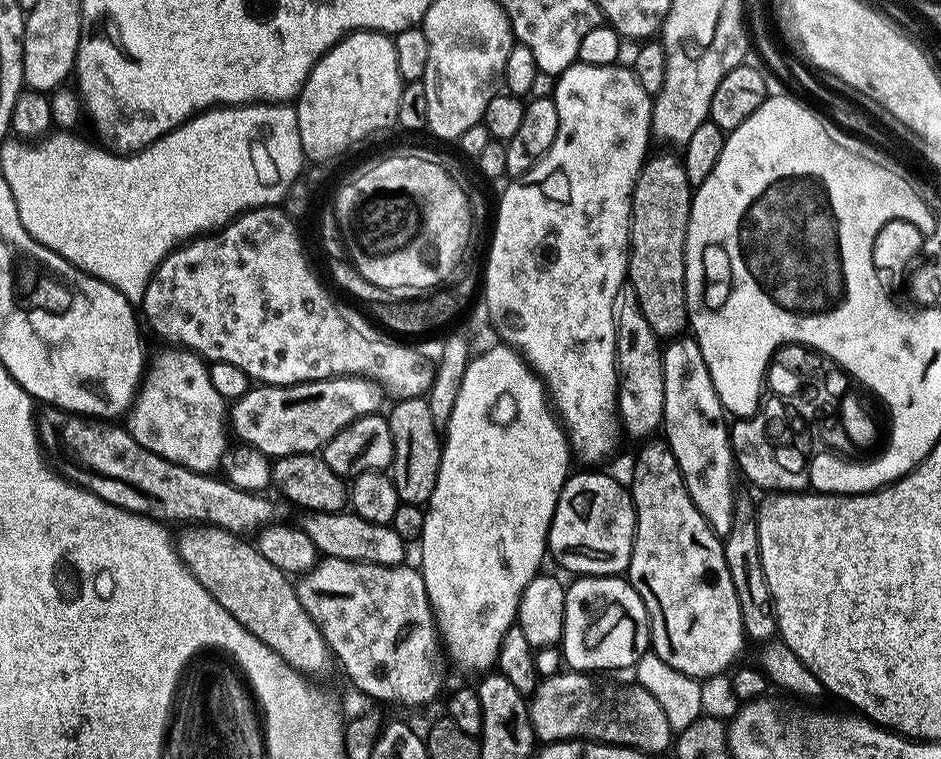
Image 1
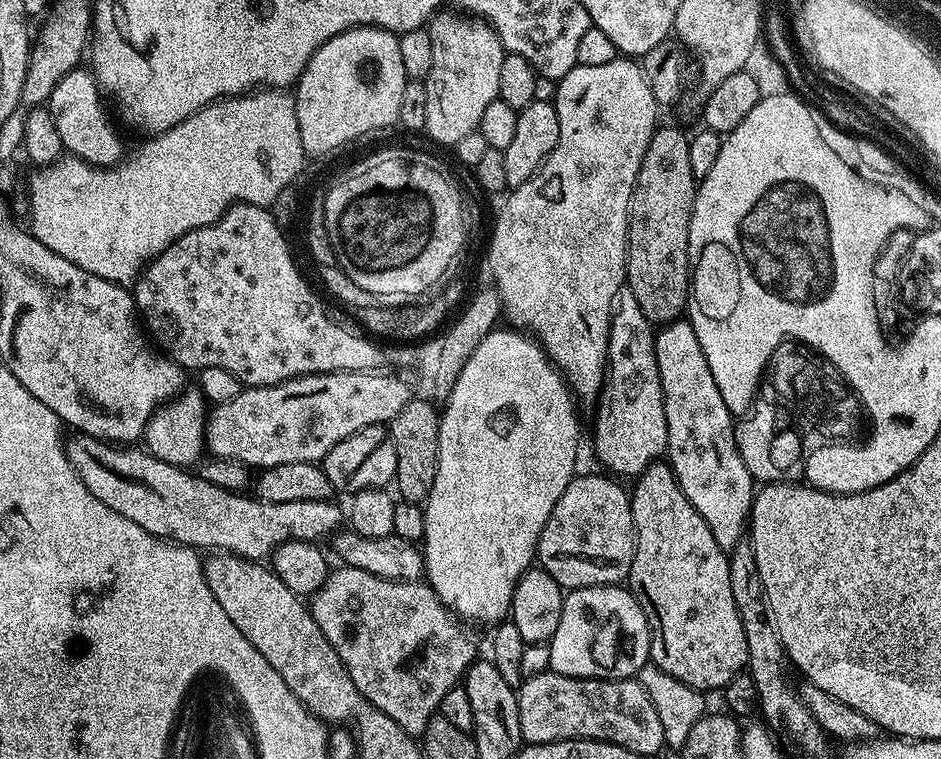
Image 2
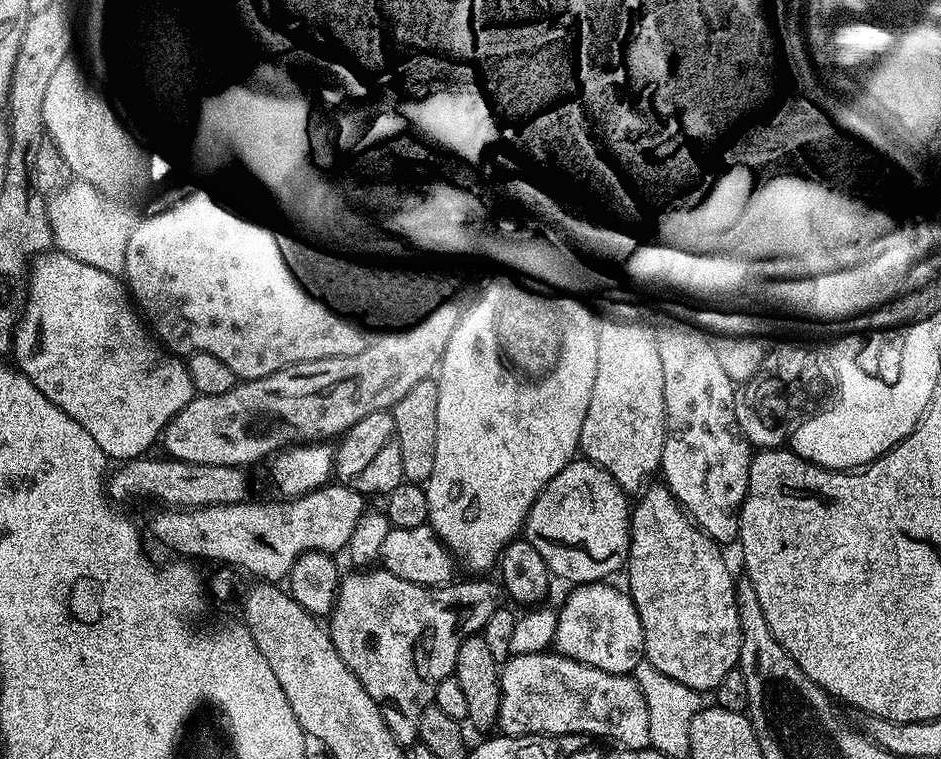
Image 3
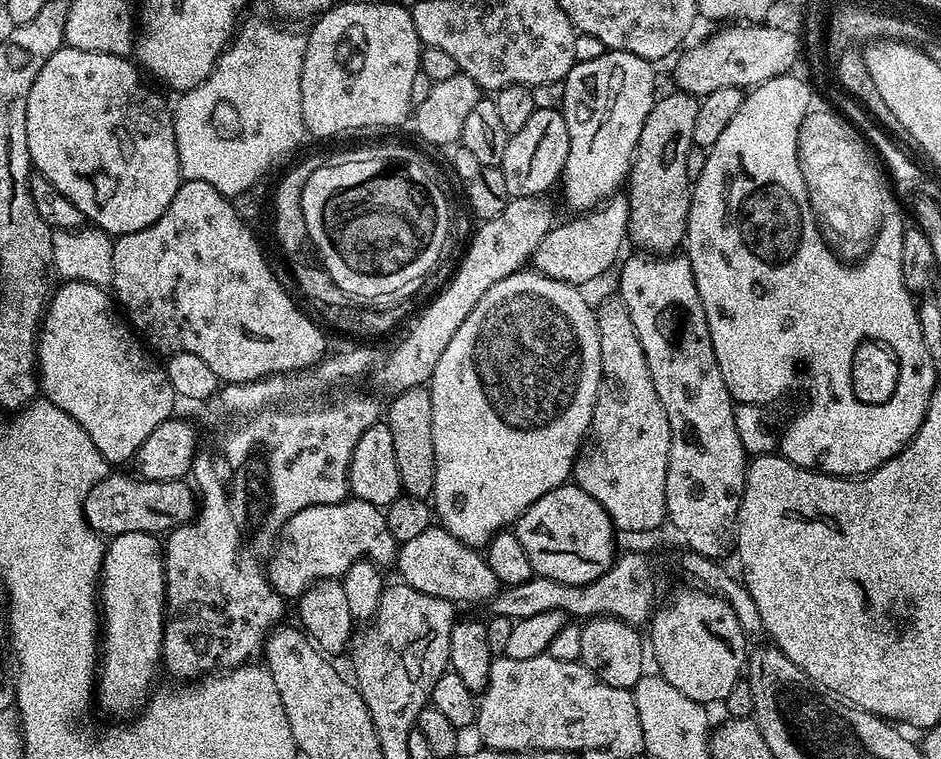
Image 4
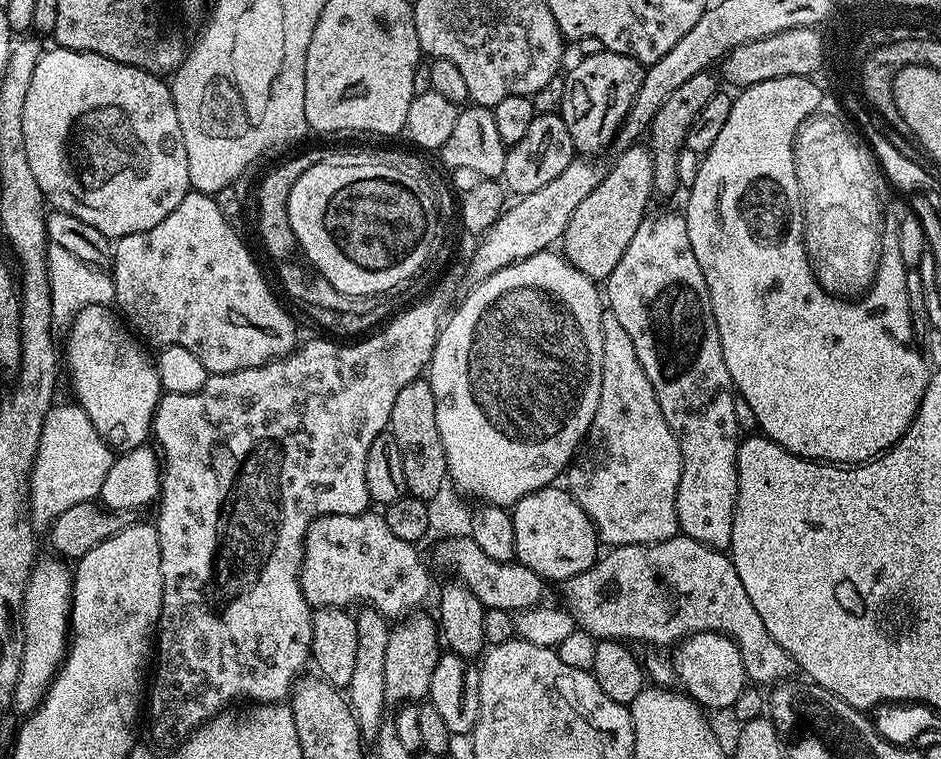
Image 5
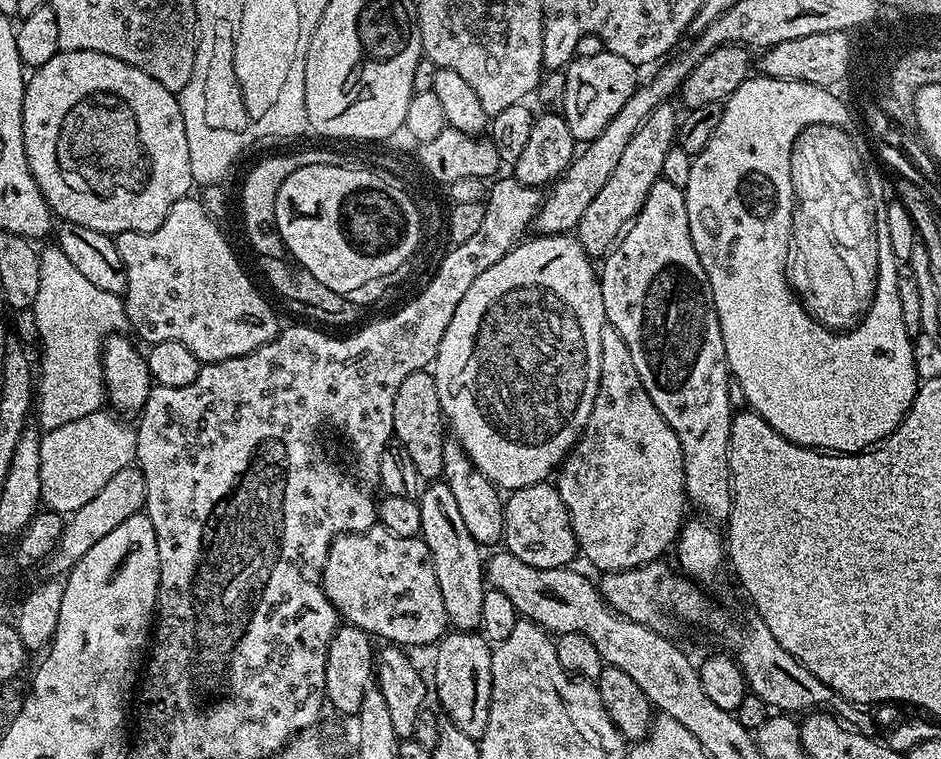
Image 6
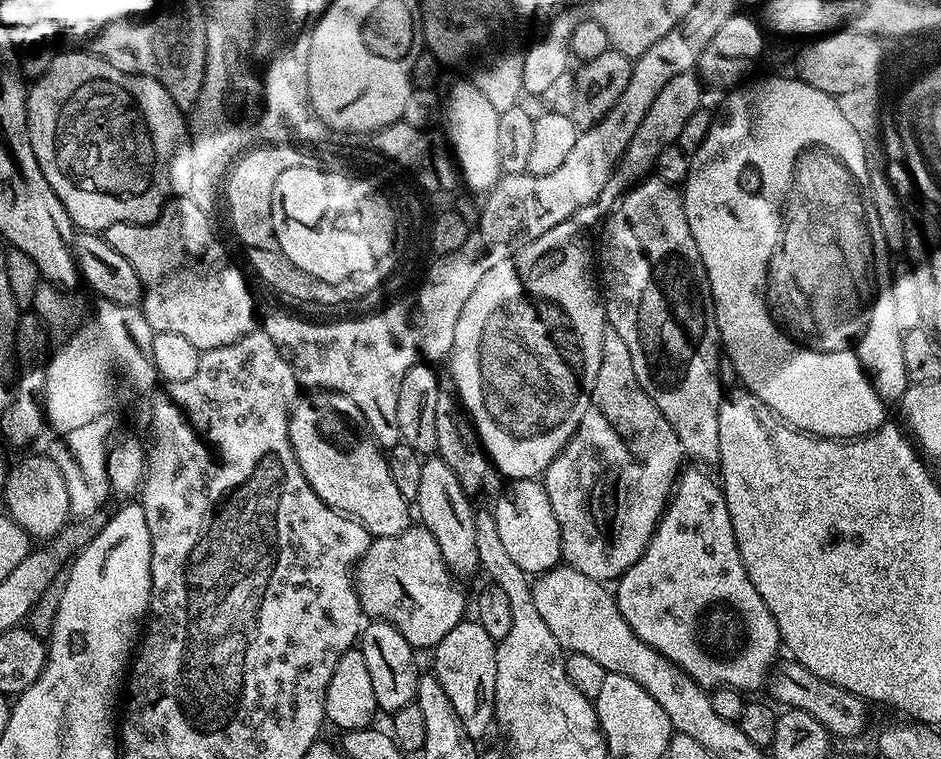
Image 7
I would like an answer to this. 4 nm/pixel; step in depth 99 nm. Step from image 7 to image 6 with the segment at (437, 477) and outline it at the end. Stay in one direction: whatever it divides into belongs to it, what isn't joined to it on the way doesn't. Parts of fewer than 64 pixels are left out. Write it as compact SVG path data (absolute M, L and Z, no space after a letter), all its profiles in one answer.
M447 482L429 483L419 493L418 503L422 514L419 537L430 550L430 558L434 562L434 578L438 578L438 590L442 590L442 603L446 606L448 623L458 632L479 629L482 598L486 591L486 560L483 555L480 557L481 545L470 538L470 530L466 530L462 522L458 502L454 494L450 494Z

